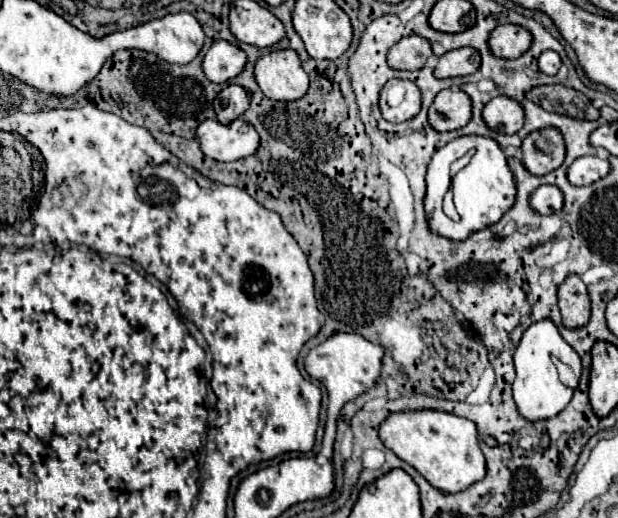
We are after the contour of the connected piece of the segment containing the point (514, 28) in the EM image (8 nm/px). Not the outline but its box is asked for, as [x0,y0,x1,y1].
[489,25,531,59]

